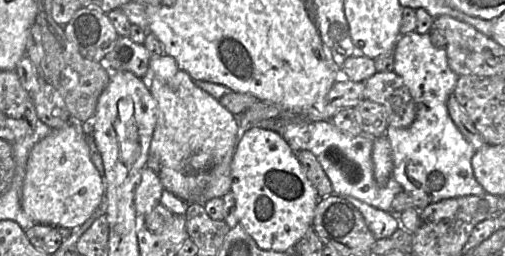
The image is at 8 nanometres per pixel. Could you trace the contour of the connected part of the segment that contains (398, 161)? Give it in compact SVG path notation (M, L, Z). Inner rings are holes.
M428 33L401 35L394 48L393 72L399 75L416 105L416 117L406 128L387 126L390 141L392 177L403 191L427 203L469 195L482 195L484 188L476 180L471 164L475 149L451 119L447 100L454 93L459 76L449 67L444 47L435 47Z

